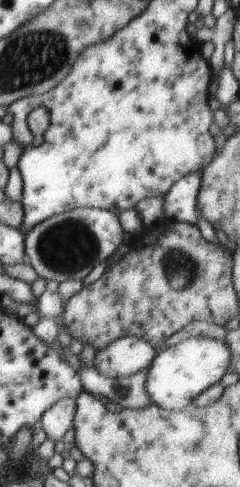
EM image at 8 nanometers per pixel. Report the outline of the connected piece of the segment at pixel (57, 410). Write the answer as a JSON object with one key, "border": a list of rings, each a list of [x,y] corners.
{"border":[[[60,399],[40,417],[46,437],[54,442],[63,439],[63,435],[72,428],[76,412],[76,400]]]}

